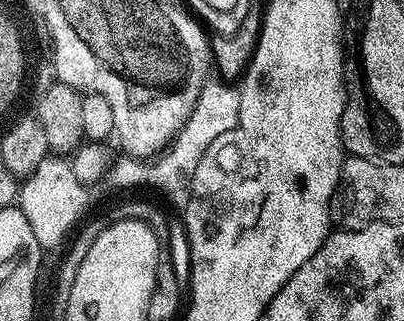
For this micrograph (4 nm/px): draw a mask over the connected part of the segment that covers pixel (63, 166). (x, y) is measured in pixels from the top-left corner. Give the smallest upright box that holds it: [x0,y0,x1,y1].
[19,160,86,248]

